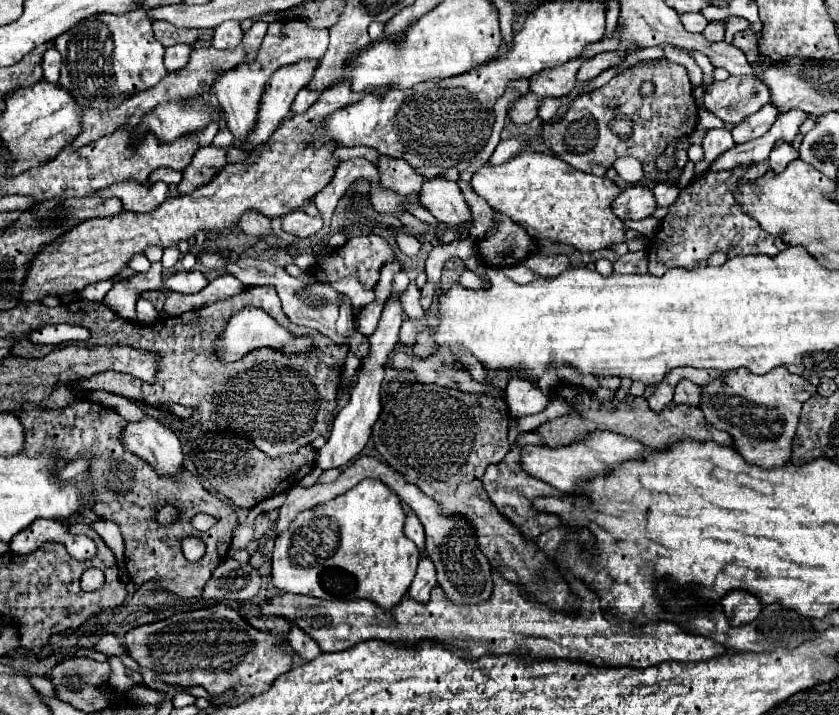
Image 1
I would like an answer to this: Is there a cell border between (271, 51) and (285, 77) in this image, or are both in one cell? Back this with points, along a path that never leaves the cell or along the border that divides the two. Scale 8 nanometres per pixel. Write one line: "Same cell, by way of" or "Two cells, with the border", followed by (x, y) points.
Two cells, with the border (256, 123), (258, 104), (262, 97), (264, 86), (272, 77), (272, 74), (276, 73), (276, 70), (303, 59), (320, 60)

